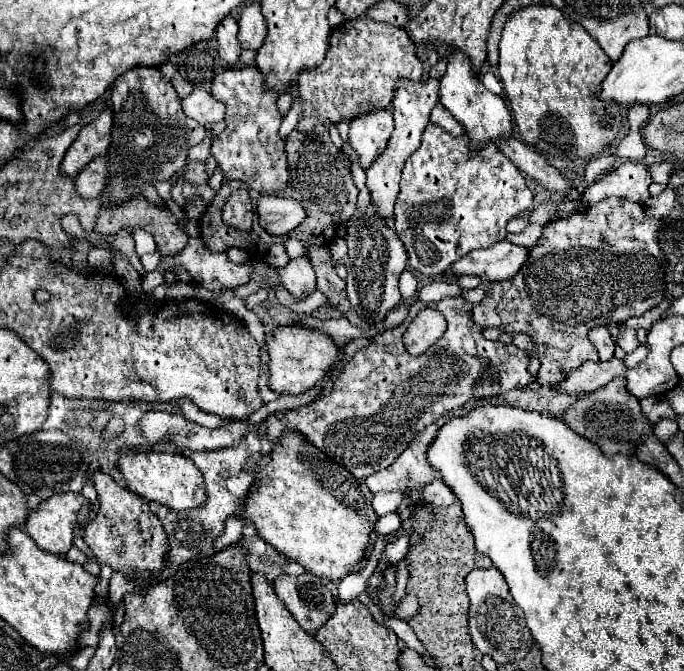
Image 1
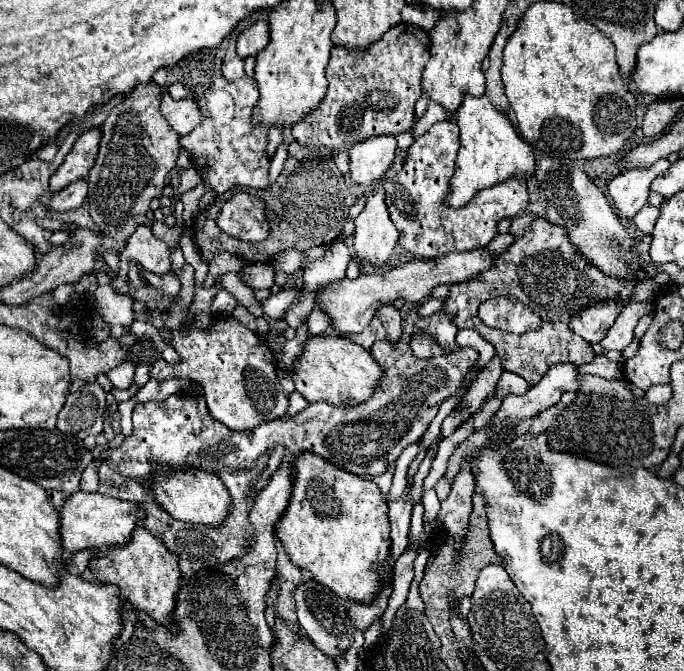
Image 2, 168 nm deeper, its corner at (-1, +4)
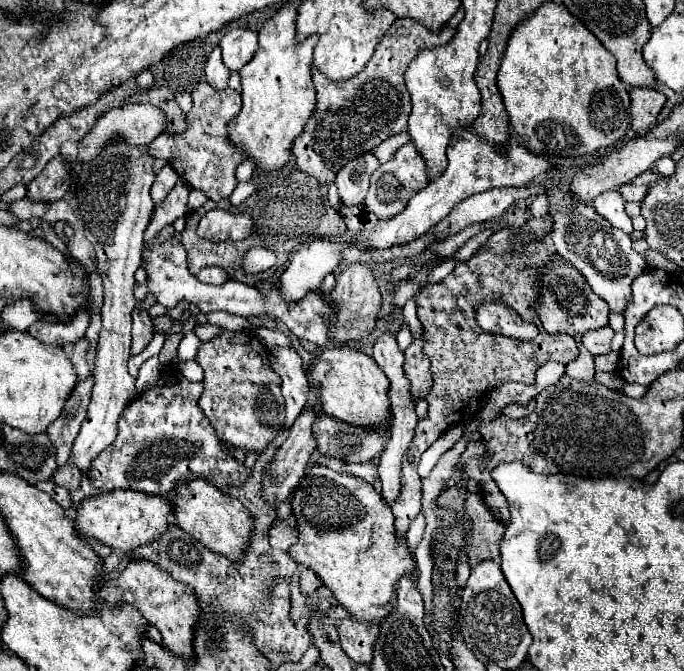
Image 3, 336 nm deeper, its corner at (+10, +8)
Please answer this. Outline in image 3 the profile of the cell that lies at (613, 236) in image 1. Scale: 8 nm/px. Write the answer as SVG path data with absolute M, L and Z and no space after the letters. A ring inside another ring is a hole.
M501 228L497 230L467 262L459 262L455 266L455 270L441 282L437 284L427 284L421 288L419 296L417 296L417 316L425 328L425 344L423 344L423 352L429 356L431 360L431 372L433 372L433 388L429 390L429 396L425 398L429 408L427 408L427 416L417 424L417 432L415 432L415 440L409 448L409 452L405 454L403 460L403 486L401 486L401 496L397 498L397 502L393 504L393 516L395 516L395 528L397 528L397 538L405 540L405 534L409 530L409 524L413 522L413 518L417 516L417 512L421 512L421 480L417 474L417 464L421 454L455 422L467 422L475 416L477 412L477 400L481 398L481 394L489 388L495 388L503 382L523 382L523 384L533 384L535 382L535 372L539 366L543 366L545 362L561 362L561 364L569 364L577 358L577 344L573 338L567 338L565 334L549 334L543 330L539 317L535 314L533 306L537 304L539 298L539 280L543 276L543 268L547 266L547 262L551 260L551 252L545 250L543 240L537 240L531 244L523 244L519 242L519 246L513 244L513 240L517 240L517 236L523 234L521 228ZM481 300L501 300L503 304L507 304L509 308L513 308L515 312L525 320L525 322L534 322L538 325L539 334L533 340L521 342L517 338L509 338L509 336L497 336L497 334L487 334L483 332L477 324L475 324L475 304L479 304Z

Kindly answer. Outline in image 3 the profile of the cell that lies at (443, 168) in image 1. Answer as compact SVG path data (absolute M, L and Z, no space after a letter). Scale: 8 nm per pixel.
M413 142L403 144L393 160L381 164L373 176L371 176L371 186L365 198L365 206L371 208L371 212L381 218L381 220L389 220L391 216L397 216L403 212L405 204L409 202L411 196L415 196L419 190L423 190L429 184L429 174L427 174L427 164L423 160L423 156L419 154L417 146Z

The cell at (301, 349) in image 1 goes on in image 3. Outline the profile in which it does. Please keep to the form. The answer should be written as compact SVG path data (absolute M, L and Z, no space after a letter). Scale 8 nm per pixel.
M353 346L325 348L319 358L307 368L307 376L317 384L317 406L325 414L357 426L377 424L377 428L387 428L389 380L371 356Z

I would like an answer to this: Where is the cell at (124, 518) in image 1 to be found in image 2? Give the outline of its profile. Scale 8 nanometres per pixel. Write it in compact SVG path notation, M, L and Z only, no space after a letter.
M142 526L134 530L132 540L122 548L112 548L108 552L98 552L98 554L100 556L90 562L90 570L96 582L118 586L122 596L136 610L146 612L152 620L176 632L176 624L172 624L172 612L176 608L176 592L182 580L182 574L178 568L178 556L170 554L166 546Z

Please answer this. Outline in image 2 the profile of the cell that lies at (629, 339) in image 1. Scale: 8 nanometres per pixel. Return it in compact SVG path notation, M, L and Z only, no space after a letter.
M632 302L624 308L624 312L616 318L608 334L600 340L600 346L606 350L624 350L632 342L632 330L638 320L652 312L652 302Z

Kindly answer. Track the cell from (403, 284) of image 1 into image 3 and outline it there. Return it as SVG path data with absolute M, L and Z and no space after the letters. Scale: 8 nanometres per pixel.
M353 262L349 268L343 268L337 276L337 284L333 288L333 298L337 304L341 304L341 312L337 312L335 320L335 332L333 340L335 344L345 344L345 342L359 342L365 338L377 320L377 314L381 310L381 292L375 280L375 272L369 262Z

